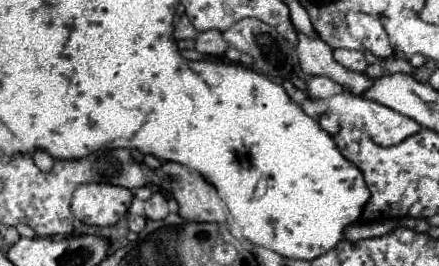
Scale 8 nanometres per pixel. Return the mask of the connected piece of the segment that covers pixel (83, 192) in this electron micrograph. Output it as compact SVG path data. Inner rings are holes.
M84 183L74 191L72 213L88 225L114 225L130 207L132 191L108 183Z

